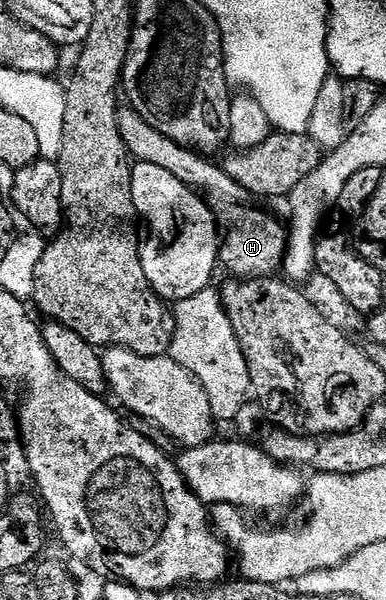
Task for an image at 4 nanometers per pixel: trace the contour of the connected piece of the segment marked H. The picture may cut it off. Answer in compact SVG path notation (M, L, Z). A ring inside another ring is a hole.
M228 203L221 207L216 214L218 227L218 261L221 269L227 270L227 275L238 280L247 278L268 278L277 275L282 269L282 260L286 255L286 227L271 213L264 214L260 210L252 210L251 205Z

